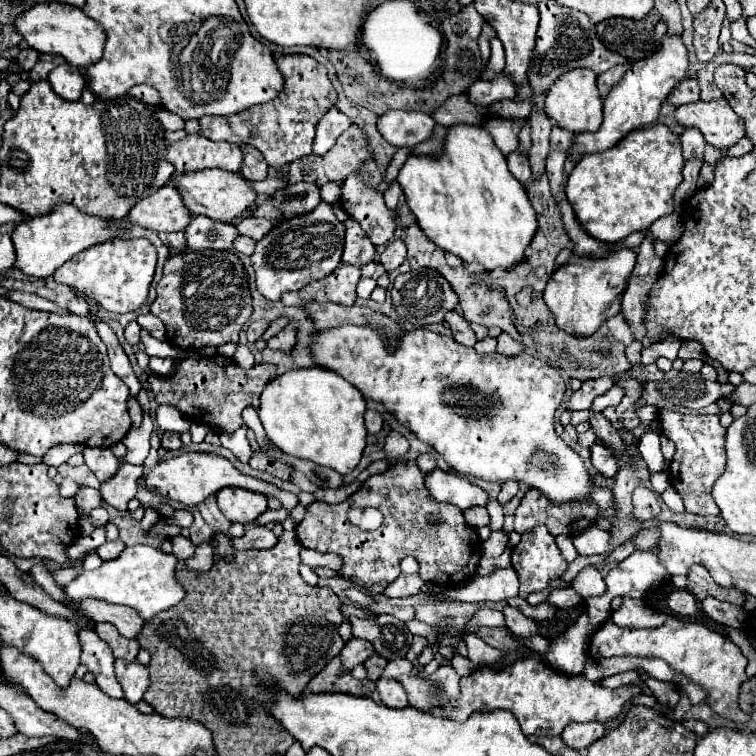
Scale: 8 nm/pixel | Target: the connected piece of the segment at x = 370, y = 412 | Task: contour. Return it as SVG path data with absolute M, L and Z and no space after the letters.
M367 409L365 411L365 427L369 433L379 433L383 425L383 417L375 411L375 409Z

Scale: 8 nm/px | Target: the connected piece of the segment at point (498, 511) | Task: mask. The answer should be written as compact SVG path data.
M491 499L487 503L487 511L491 515L491 529L493 531L495 529L501 529L503 527L503 507L501 507L501 503L497 499Z

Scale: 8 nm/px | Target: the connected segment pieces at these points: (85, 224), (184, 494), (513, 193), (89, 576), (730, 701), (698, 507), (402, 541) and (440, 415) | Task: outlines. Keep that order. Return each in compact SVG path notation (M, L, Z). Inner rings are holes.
M69 203L55 205L53 211L49 211L47 215L25 219L21 225L17 225L15 233L11 235L15 251L17 251L15 267L21 269L25 275L33 275L37 279L47 279L53 275L53 271L57 267L61 267L67 259L71 259L79 251L85 251L91 245L115 239L117 233L109 227L111 221L115 221L115 219L87 215Z
M181 453L179 457L173 457L169 461L157 463L147 475L143 475L143 481L145 481L145 487L157 491L159 495L165 495L165 497L169 497L173 501L179 501L179 503L191 505L191 507L195 507L197 503L201 503L207 497L215 495L215 491L219 491L223 487L241 487L241 489L263 493L263 495L279 497L281 499L281 505L289 513L299 503L297 501L297 495L287 493L287 491L281 491L281 489L273 487L271 483L265 483L265 481L259 481L259 479L247 477L247 475L239 473L227 459L223 459L219 455L213 455L213 453Z
M465 123L451 125L445 135L443 151L439 155L411 155L399 169L397 181L419 227L443 251L459 255L465 263L481 263L485 271L511 269L525 257L523 251L537 231L537 215L529 203L525 187L509 175L505 155L497 151L493 137L483 127Z
M131 545L125 547L117 559L105 561L99 569L83 571L65 587L65 593L71 599L93 597L113 605L125 605L135 609L143 619L151 619L159 611L173 607L185 595L185 589L175 577L175 565L177 557L173 553L165 553L151 545Z
M669 617L665 621L665 625L661 625L657 629L633 629L633 627L619 627L609 619L591 639L589 657L593 661L597 661L597 651L603 659L615 657L615 655L659 657L659 659L667 661L673 669L687 675L691 681L705 687L709 691L707 703L711 705L711 709L717 715L727 717L731 721L749 721L751 719L751 715L743 713L737 703L739 689L747 681L747 675L745 675L747 659L743 657L739 647L735 643L731 643L731 639L719 635L717 631L707 629L705 625L687 623L687 621L683 623L675 617Z
M659 411L661 433L675 445L675 457L669 463L669 481L681 495L685 511L693 515L719 515L719 507L711 497L711 487L725 471L725 427L719 423L719 415L683 415L673 411Z
M413 459L391 465L383 475L369 477L369 481L343 503L311 503L303 521L295 527L295 533L299 543L307 549L315 549L317 553L337 553L343 559L337 575L353 581L353 585L367 589L373 595L383 593L383 589L401 575L399 563L409 555L417 559L421 579L443 587L457 587L471 581L481 557L481 539L477 529L465 523L463 511L457 511L457 507L449 503L439 503L429 495L425 475ZM351 505L361 509L379 509L383 513L383 525L377 531L361 531L353 527L347 521ZM429 515L437 515L441 523L435 527L429 525Z
M339 327L317 333L313 337L313 355L319 365L339 373L365 397L383 403L383 407L421 441L435 447L457 473L485 481L525 483L541 489L557 503L591 499L599 505L599 511L609 515L615 523L613 491L597 487L589 479L581 457L555 433L555 411L563 401L565 383L559 371L549 367L545 361L525 351L517 357L503 357L499 353L477 355L475 349L459 345L453 337L443 337L427 329L409 331L409 335L401 339L397 351L389 353L381 335L373 333L371 327Z

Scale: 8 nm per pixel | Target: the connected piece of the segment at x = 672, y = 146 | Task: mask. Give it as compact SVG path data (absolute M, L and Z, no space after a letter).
M661 123L649 125L631 131L603 153L585 155L569 173L565 195L579 225L593 239L619 243L635 231L649 229L659 217L673 213L673 191L681 183L683 165L679 137Z

